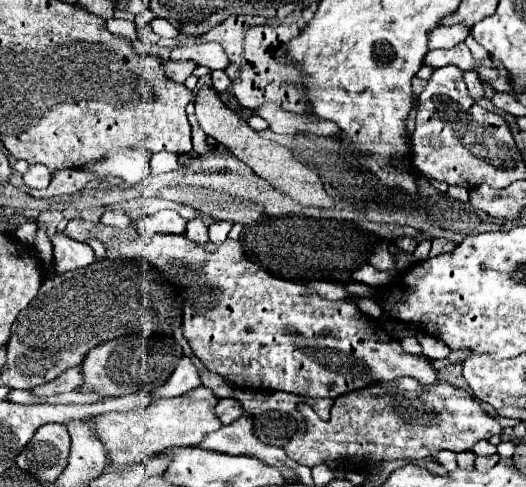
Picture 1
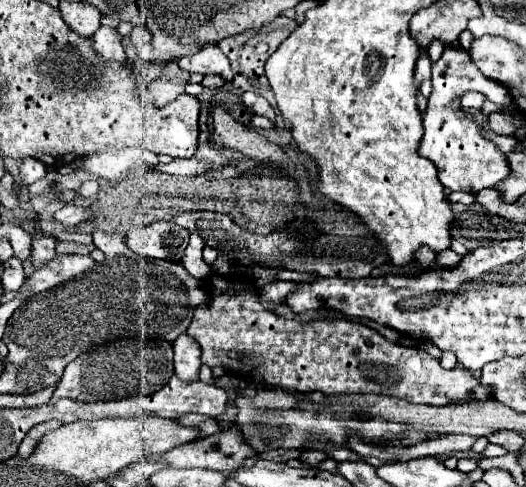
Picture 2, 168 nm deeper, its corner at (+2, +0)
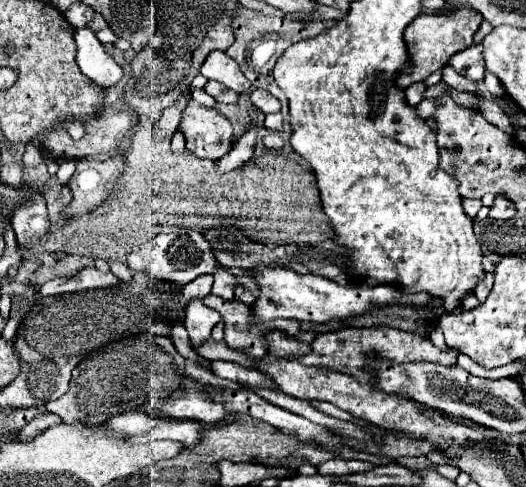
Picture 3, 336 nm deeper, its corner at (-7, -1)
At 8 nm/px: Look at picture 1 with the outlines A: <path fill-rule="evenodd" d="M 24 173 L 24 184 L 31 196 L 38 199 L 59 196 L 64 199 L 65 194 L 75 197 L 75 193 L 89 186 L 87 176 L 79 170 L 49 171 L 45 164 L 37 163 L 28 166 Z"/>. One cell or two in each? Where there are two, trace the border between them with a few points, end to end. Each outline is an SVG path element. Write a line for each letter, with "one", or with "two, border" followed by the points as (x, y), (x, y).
A: two, border (53, 172), (50, 181), (45, 187), (27, 190)

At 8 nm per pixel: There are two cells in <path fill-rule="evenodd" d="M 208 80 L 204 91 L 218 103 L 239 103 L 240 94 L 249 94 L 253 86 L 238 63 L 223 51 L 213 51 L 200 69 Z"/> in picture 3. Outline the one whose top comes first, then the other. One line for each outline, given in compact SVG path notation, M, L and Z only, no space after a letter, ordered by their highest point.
M213 51L211 55L208 55L201 66L200 73L207 80L222 83L236 94L249 94L253 88L235 59L223 51Z
M208 80L203 90L206 91L208 95L211 95L218 103L239 103L240 94L236 94L235 91L227 89L222 83Z

